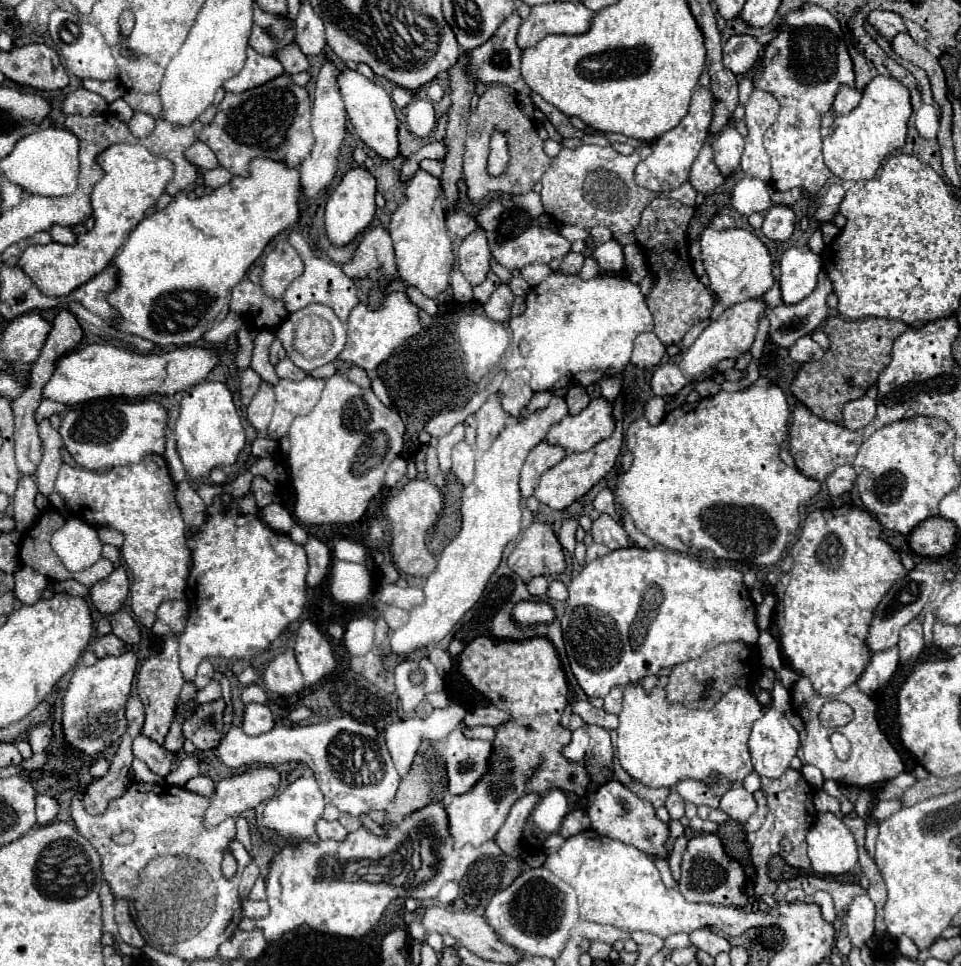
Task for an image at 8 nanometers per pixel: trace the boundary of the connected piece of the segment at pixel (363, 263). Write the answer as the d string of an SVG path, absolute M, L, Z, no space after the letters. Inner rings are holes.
M382 226L368 230L358 244L352 264L342 266L342 272L346 272L350 278L364 278L372 270L384 276L394 276L394 248L388 232Z

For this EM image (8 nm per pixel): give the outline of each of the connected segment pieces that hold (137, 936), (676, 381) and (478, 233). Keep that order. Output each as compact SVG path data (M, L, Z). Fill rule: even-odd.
M118 900L116 902L116 924L118 924L118 932L120 932L120 938L134 946L134 948L142 948L144 946L144 938L142 934L138 932L136 924L132 922L130 914L128 914L128 902L126 900Z
M672 362L660 364L650 380L650 388L654 392L654 396L666 396L666 394L678 394L686 384L690 384L686 380L686 376L682 376L680 368Z
M478 226L466 238L462 238L462 242L458 246L458 266L464 274L464 278L472 286L478 286L486 280L486 274L490 270L491 256L488 236L482 226Z

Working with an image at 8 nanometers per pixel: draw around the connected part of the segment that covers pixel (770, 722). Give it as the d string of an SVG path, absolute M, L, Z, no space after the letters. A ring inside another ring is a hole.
M776 680L770 694L772 694L770 706L766 708L764 716L760 720L756 720L752 726L748 748L750 748L750 758L752 758L752 764L754 764L754 770L758 776L780 778L784 774L784 770L788 768L790 760L796 756L796 750L800 746L800 738L798 738L798 732L786 720L786 710L792 704L790 690L784 688L780 680Z

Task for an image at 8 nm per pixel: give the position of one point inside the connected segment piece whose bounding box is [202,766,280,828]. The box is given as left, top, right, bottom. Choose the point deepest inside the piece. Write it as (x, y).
(232, 796)

